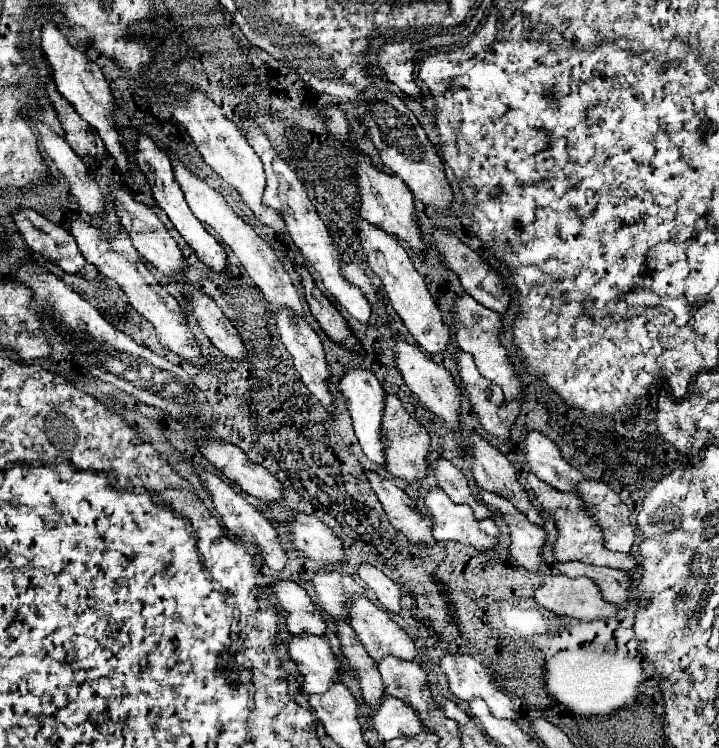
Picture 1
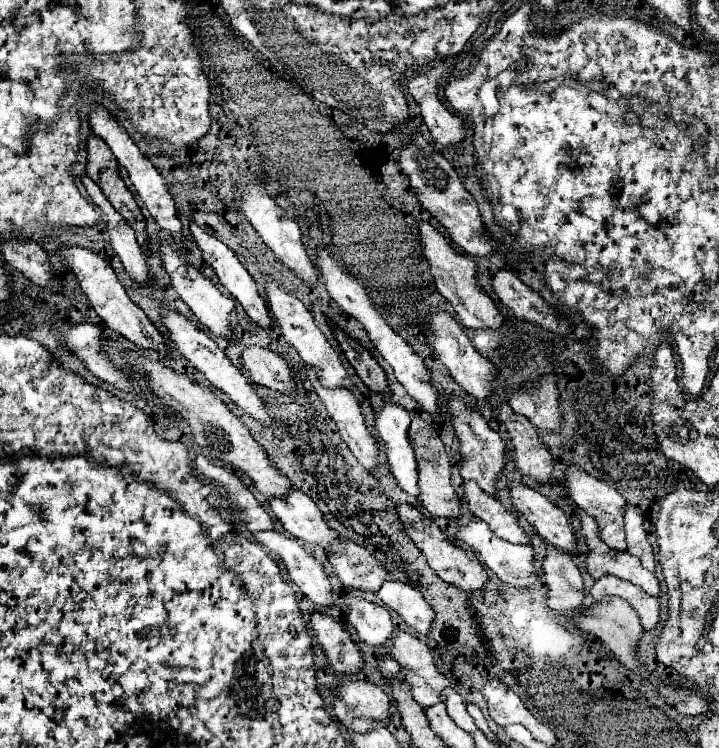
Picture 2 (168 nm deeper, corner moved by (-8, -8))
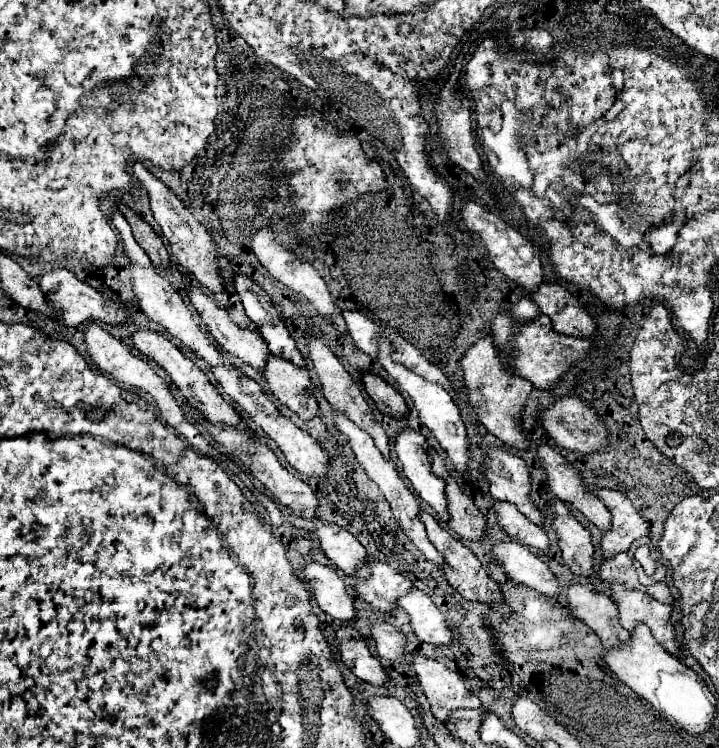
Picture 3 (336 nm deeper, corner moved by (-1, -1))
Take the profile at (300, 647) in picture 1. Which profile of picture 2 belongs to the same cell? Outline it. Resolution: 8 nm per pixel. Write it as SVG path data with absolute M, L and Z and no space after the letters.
M343 676L333 694L333 714L355 732L367 732L373 720L389 716L389 696L367 680Z

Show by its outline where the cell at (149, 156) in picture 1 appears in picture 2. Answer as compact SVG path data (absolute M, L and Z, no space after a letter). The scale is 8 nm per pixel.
M195 222L189 224L189 230L191 230L191 236L193 236L197 248L201 250L203 262L205 262L207 266L213 268L215 276L219 278L219 282L241 302L241 306L243 306L245 312L251 316L251 320L255 320L255 322L261 324L261 326L269 326L269 324L271 324L271 316L269 316L269 312L267 312L267 304L265 304L265 300L259 296L255 280L249 276L249 272L247 272L245 266L237 260L237 256L235 256L223 242L219 242L219 238L209 236L209 234L207 234L201 226L197 226Z

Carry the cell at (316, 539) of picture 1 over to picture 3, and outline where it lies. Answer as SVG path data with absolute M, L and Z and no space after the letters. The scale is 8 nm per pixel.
M372 559L368 563L372 577L368 581L360 581L358 577L350 577L360 599L370 603L374 609L382 613L392 613L398 607L398 599L412 591L412 581L404 575L396 573L390 565Z

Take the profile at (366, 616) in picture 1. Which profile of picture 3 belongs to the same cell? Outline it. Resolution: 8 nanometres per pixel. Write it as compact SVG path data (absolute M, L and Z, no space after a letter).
M414 653L412 665L424 689L424 695L430 701L432 713L442 723L448 723L450 713L454 709L480 707L480 699L466 689L462 677L450 671L448 667L444 667L440 661L426 659L420 653Z

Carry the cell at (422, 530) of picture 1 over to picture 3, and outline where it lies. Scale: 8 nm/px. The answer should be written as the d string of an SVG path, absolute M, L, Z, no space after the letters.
M428 513L422 515L422 521L426 525L428 537L432 541L432 545L446 557L446 565L444 565L444 573L448 577L448 583L468 601L478 601L478 603L502 603L504 595L500 591L500 585L496 581L492 581L486 573L486 569L482 567L482 563L476 559L476 555L458 539L454 539L446 529L442 529L438 525L438 521L434 517L430 517Z

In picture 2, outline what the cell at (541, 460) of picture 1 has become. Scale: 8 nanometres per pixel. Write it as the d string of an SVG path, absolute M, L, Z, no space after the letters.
M567 464L563 486L565 486L569 498L577 506L581 506L585 512L591 512L591 516L599 522L599 528L601 528L601 534L603 534L603 542L607 542L615 550L625 550L627 548L627 544L625 544L625 532L623 532L623 508L627 506L625 498L617 490L613 490L609 484L605 484L603 480L597 480L597 478L589 476L581 468L577 468L575 464Z

